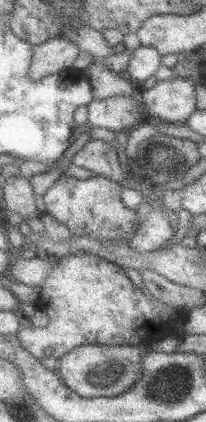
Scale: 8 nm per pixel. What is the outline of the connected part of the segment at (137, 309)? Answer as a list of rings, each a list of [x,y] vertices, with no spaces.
[[[75,253],[55,260],[54,267],[46,276],[42,299],[47,300],[46,313],[49,322],[44,328],[23,327],[18,333],[18,340],[24,348],[39,360],[53,357],[60,360],[81,345],[133,345],[143,342],[155,342],[160,338],[172,336],[181,340],[185,338],[185,322],[190,309],[173,309],[153,296],[144,296],[143,290],[133,284],[133,280],[121,270],[117,263],[111,263],[91,253]]]

